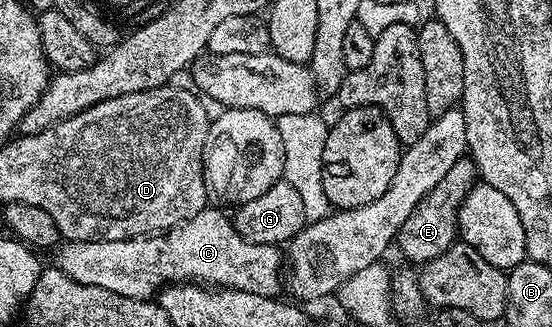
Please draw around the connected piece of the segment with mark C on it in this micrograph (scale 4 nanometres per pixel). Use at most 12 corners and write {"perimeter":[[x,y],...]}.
{"perimeter":[[221,208],[123,241],[66,241],[56,267],[137,301],[171,283],[275,296],[279,246]]}

